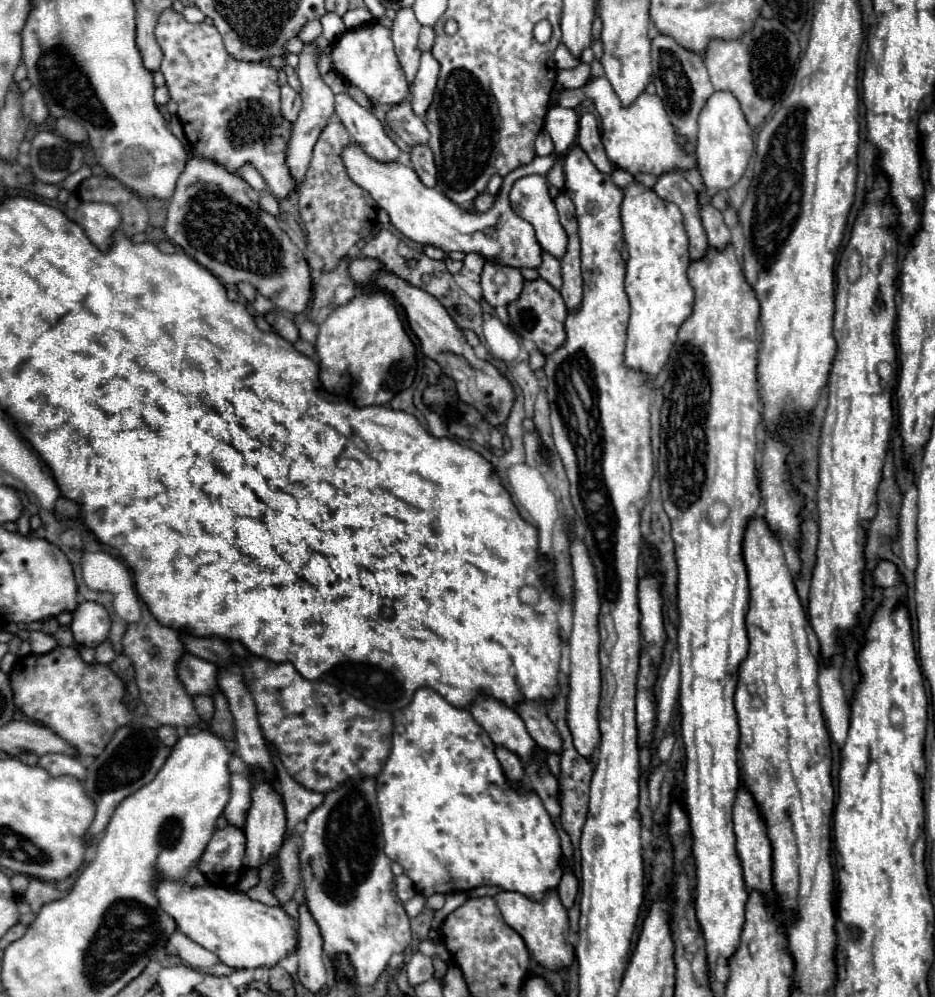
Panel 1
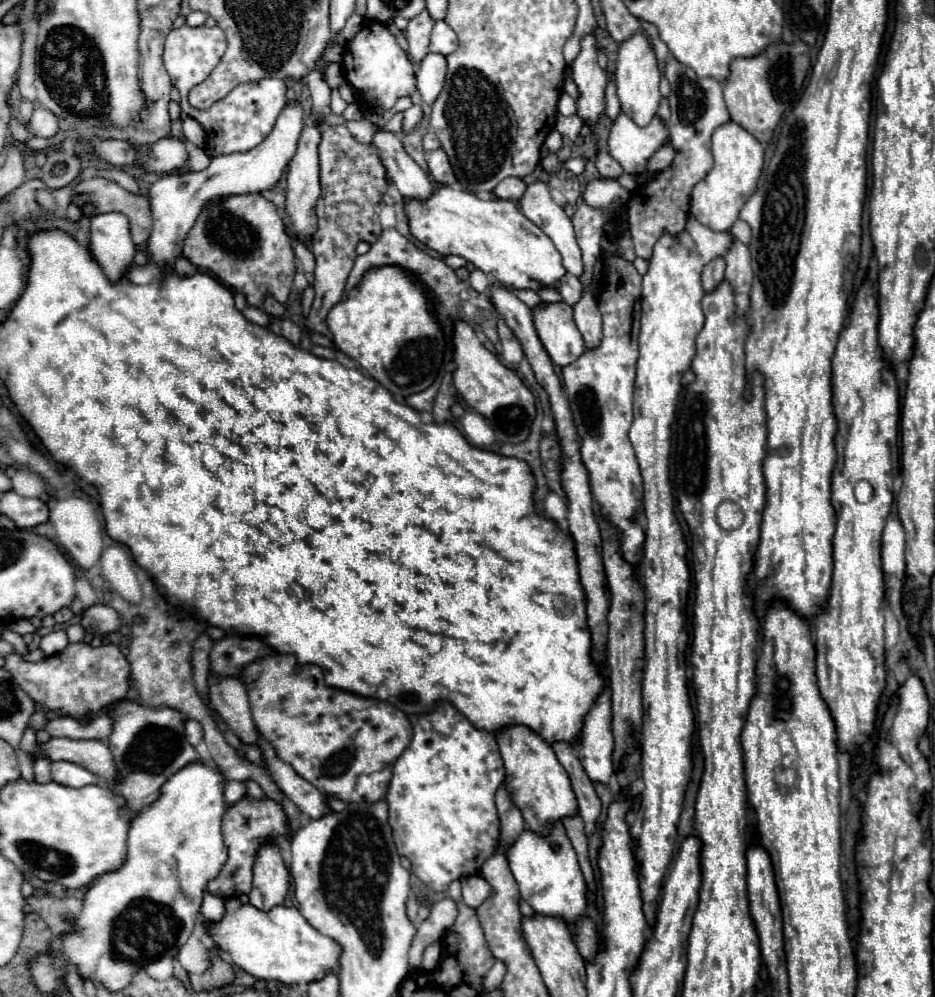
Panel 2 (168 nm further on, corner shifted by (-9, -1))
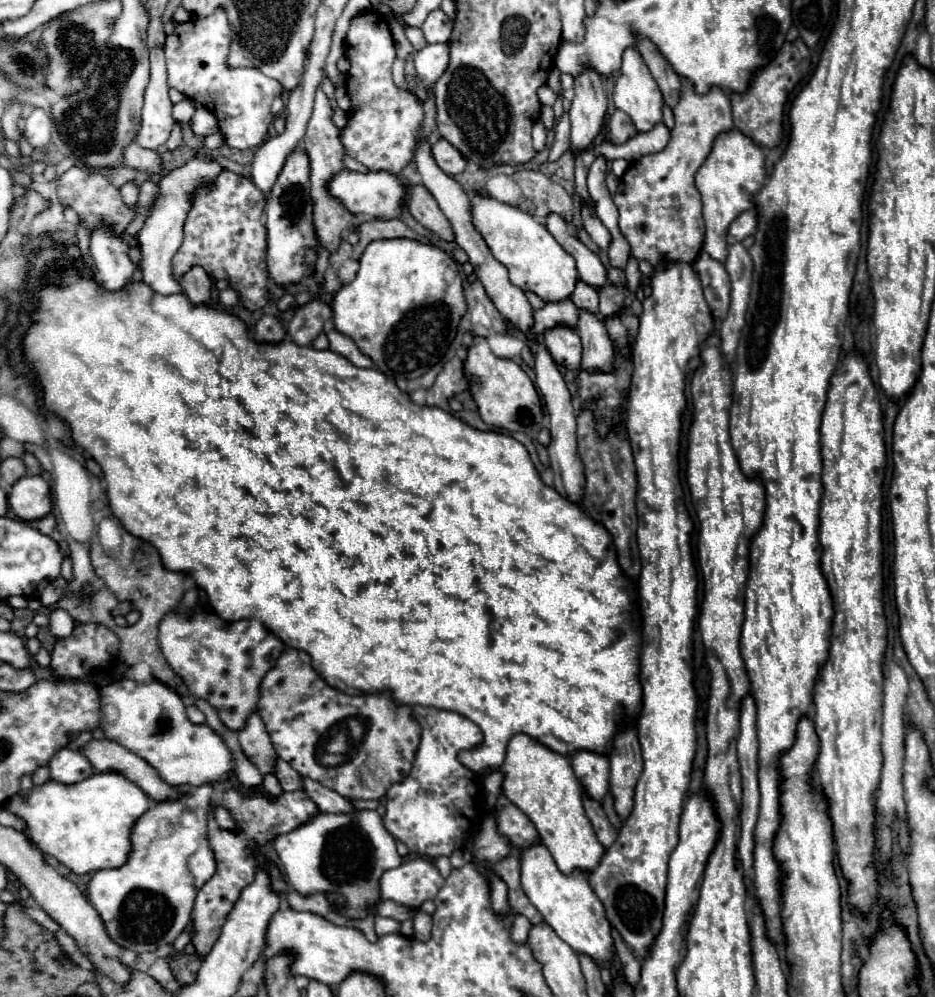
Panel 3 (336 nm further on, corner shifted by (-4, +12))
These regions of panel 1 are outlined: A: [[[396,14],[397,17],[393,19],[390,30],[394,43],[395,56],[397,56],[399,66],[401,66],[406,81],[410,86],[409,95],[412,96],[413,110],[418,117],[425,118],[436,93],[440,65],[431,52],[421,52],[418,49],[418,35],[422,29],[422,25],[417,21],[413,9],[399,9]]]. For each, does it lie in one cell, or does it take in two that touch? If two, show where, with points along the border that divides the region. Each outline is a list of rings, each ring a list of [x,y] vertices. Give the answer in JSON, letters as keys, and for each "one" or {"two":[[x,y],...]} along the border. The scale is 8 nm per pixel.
{"A":{"two":[[422,52],[419,57],[416,74],[410,85]]}}

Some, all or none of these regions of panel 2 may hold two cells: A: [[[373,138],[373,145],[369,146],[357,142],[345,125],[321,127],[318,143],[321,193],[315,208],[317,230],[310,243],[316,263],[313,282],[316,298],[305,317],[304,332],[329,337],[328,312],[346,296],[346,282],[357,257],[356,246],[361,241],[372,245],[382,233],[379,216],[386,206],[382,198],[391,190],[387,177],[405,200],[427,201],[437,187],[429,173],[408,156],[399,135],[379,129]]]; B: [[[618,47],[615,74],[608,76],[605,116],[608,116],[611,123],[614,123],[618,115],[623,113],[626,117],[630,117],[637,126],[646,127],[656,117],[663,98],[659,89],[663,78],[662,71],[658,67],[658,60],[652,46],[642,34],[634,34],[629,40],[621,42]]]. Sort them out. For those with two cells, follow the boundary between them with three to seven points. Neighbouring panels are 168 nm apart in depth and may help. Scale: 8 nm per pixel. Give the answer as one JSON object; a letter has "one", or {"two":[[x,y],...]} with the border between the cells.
{"A":{"two":[[374,145],[381,161],[388,176]]},"B":{"two":[[614,76],[616,94],[621,112]]}}

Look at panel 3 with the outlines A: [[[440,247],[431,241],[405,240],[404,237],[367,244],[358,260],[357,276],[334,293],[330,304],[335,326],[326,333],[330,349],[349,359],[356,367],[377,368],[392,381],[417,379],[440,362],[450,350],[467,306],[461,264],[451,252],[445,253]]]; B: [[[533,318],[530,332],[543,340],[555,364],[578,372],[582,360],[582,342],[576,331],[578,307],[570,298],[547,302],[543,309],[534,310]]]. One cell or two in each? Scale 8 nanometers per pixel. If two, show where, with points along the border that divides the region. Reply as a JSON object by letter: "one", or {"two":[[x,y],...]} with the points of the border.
{"A":{"two":[[334,329],[347,335],[372,361],[374,367]]},"B":{"two":[[575,328],[566,324],[555,324],[547,328],[542,333],[541,338]]}}

